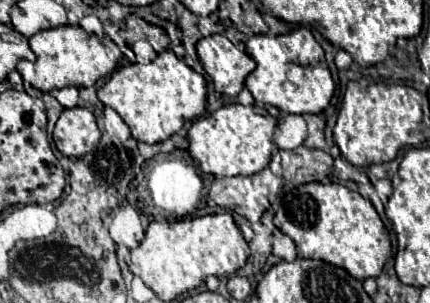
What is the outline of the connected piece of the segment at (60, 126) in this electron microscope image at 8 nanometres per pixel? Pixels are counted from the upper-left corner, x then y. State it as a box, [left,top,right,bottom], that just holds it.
[54,108,100,156]

